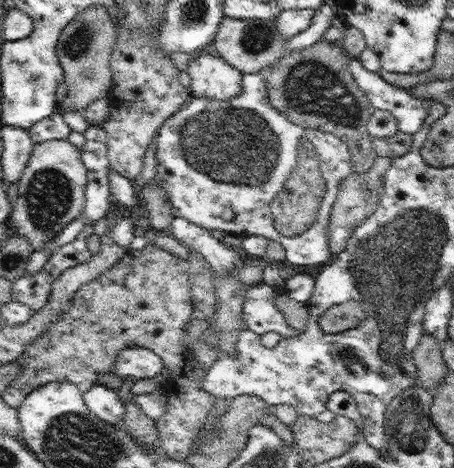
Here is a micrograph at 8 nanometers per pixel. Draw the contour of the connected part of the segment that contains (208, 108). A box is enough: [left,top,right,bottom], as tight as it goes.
[155,72,353,265]

